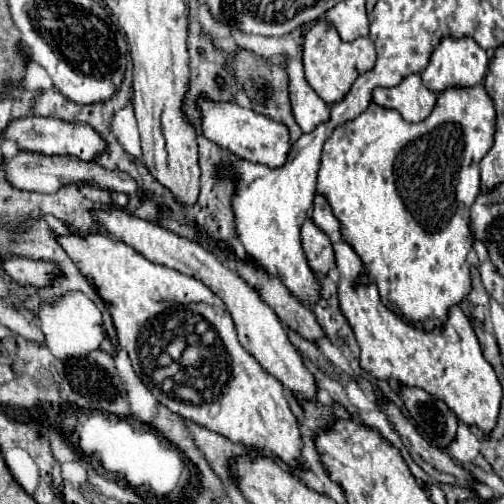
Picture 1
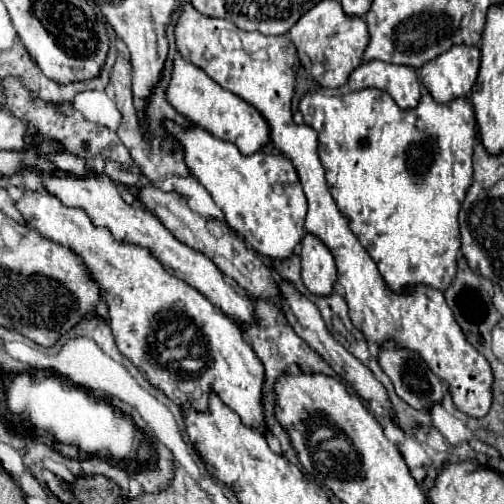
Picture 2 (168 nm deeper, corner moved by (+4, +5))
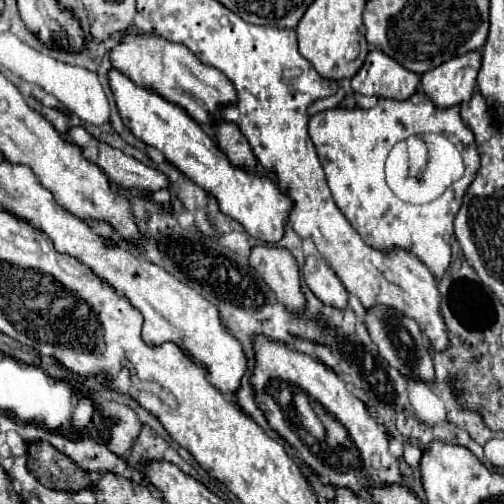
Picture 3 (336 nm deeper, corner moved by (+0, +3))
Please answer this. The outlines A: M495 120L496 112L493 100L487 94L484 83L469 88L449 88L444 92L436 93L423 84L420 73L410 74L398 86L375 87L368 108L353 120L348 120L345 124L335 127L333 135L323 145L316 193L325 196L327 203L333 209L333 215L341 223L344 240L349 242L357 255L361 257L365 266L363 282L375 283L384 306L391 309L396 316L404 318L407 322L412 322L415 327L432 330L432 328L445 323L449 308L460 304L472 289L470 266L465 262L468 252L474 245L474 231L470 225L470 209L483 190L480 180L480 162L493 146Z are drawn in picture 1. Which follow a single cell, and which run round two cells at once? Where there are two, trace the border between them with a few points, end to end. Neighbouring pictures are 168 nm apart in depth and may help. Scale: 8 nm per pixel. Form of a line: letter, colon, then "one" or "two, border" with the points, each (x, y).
A: two, border (438, 93), (432, 110), (423, 119), (414, 122), (407, 121), (394, 109), (371, 101)

